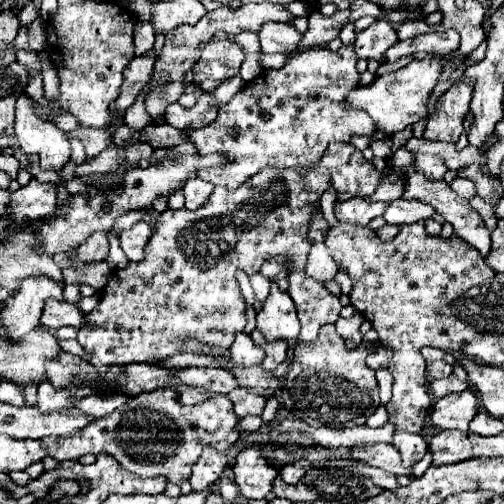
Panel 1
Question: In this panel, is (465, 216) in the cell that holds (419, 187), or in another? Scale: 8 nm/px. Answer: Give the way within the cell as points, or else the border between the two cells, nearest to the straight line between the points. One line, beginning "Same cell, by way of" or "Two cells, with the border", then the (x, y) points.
Same cell, by way of (441, 206)

